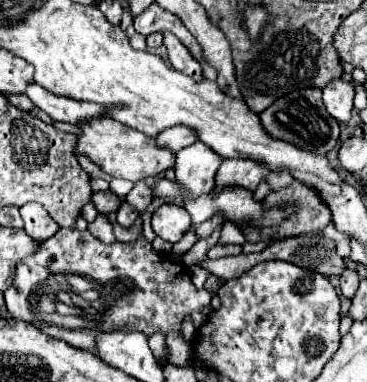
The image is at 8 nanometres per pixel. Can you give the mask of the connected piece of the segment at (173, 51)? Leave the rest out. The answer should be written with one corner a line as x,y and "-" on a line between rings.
163,31
163,45
167,47
167,55
169,55
169,63
173,65
173,69
191,75
195,81
201,81
201,65
191,57
191,53
187,51
187,47
177,41
177,37
169,31

